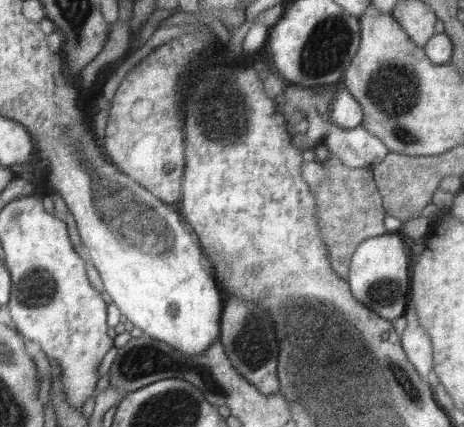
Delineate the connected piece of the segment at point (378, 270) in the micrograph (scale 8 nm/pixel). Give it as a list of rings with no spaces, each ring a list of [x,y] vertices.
[[[400,232],[368,237],[356,247],[350,261],[348,281],[353,297],[389,321],[403,316],[411,294],[411,259],[409,240]]]

